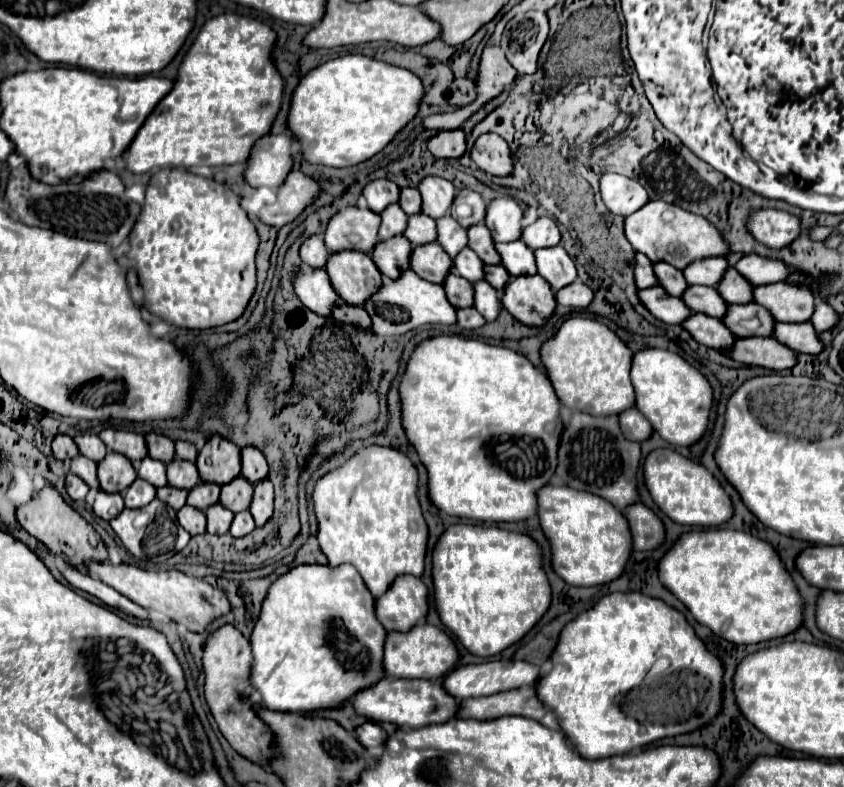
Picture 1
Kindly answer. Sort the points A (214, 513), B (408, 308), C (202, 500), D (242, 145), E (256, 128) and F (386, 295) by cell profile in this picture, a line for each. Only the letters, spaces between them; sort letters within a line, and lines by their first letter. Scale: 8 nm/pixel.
A
B F
C
D E

